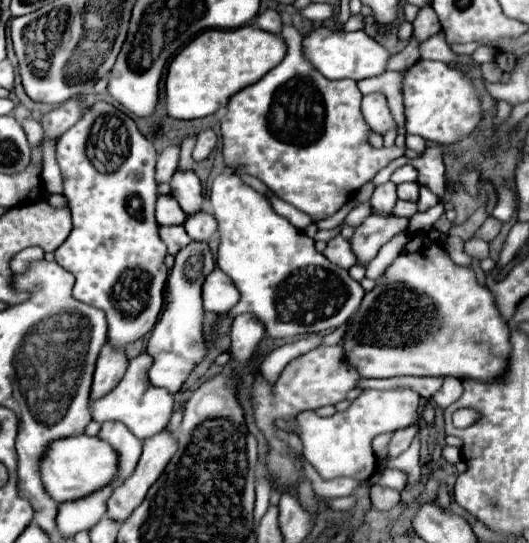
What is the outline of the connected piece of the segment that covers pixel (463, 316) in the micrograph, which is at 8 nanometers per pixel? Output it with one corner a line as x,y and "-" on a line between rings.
425,234
413,236
393,264
379,278
377,286
365,294
359,310
347,322
347,332
341,340
343,354
363,378
391,376
455,376
493,380
503,374
509,356
507,322
499,318
489,288
477,282
471,268
459,266
451,256

